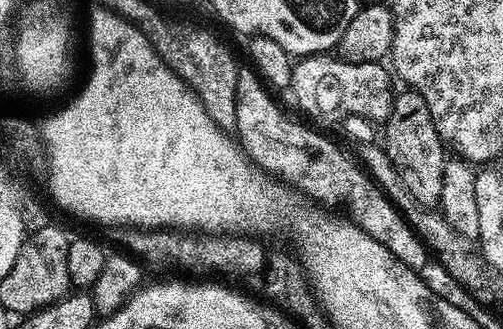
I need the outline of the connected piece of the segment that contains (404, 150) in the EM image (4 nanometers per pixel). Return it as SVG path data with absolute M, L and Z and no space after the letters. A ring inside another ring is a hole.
M409 87L401 91L403 93L399 92L394 98L390 118L384 122L384 148L388 159L392 159L392 167L396 167L396 175L400 175L400 183L404 183L406 194L416 203L434 207L441 199L441 187L448 162L447 150L432 123L428 105L424 103L421 95Z

